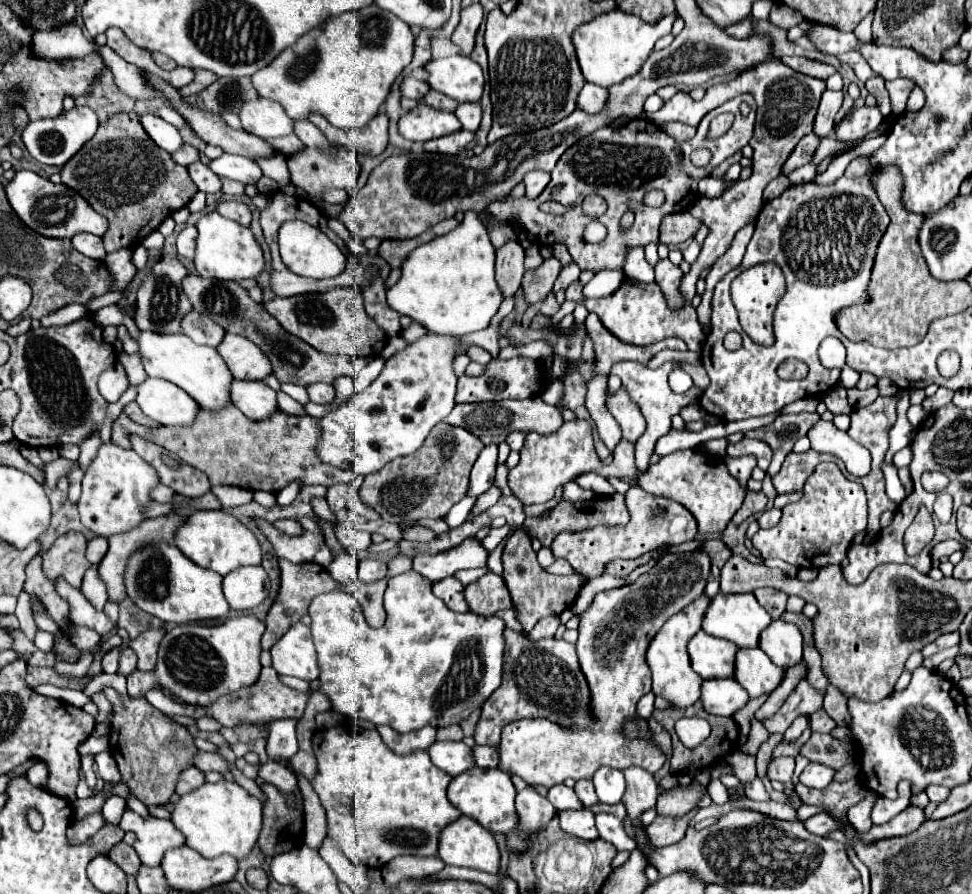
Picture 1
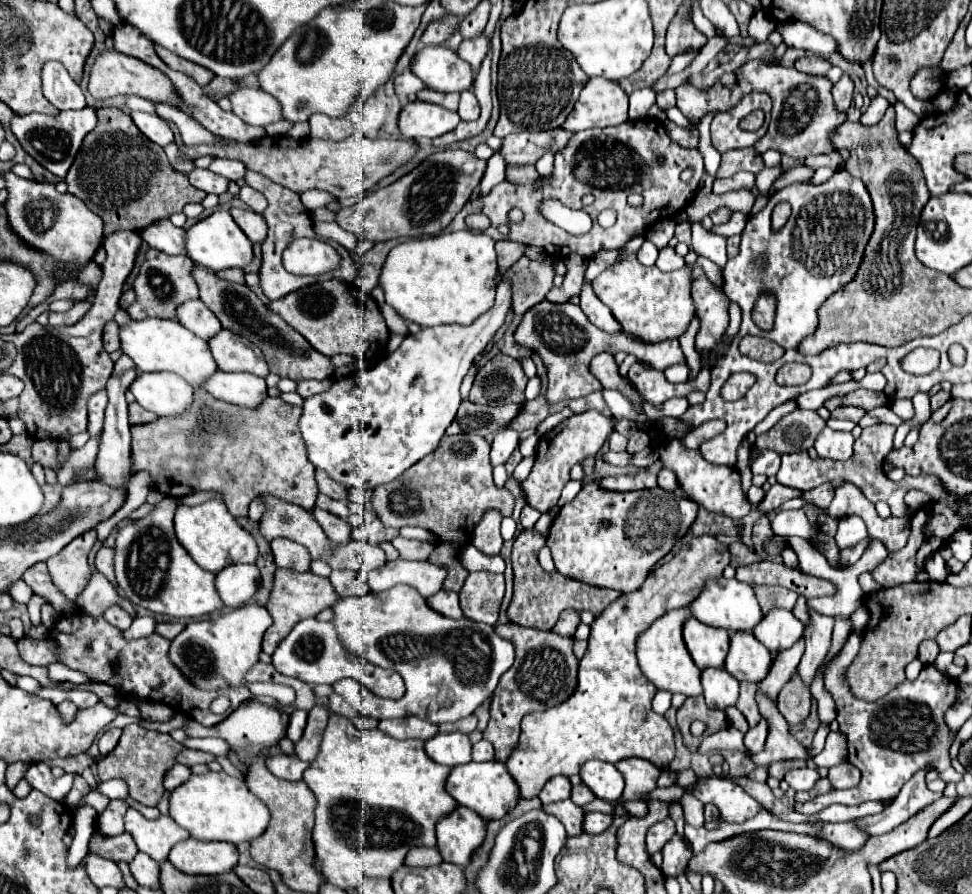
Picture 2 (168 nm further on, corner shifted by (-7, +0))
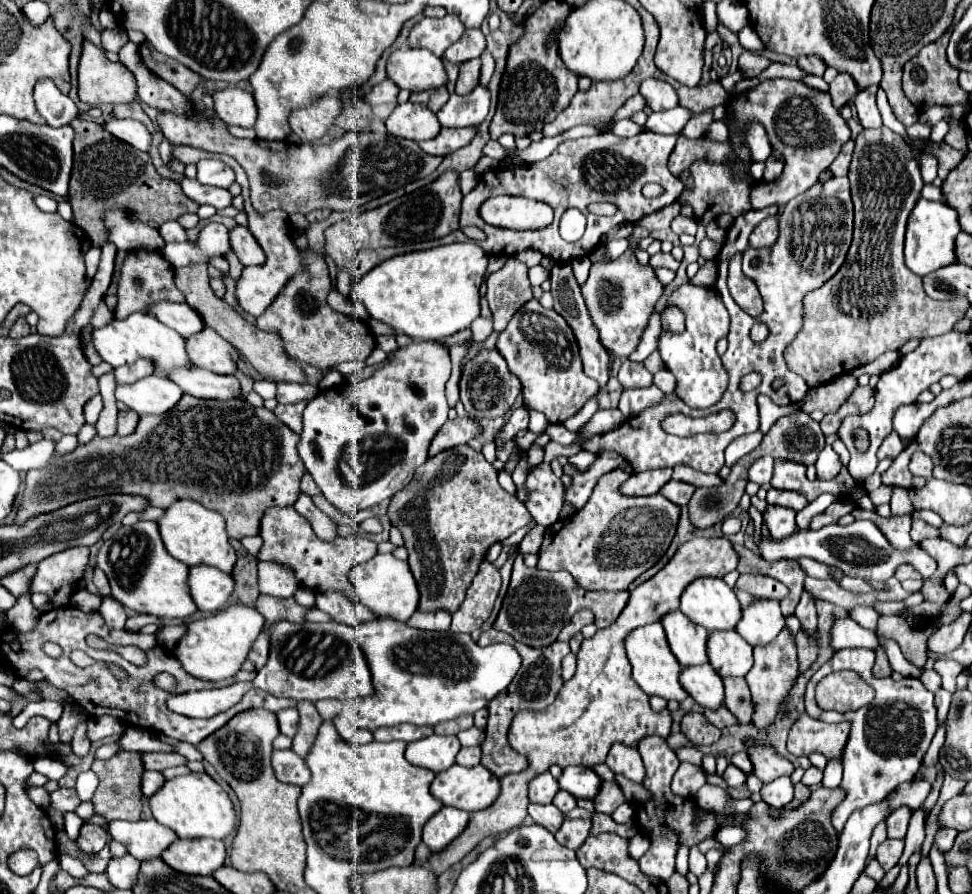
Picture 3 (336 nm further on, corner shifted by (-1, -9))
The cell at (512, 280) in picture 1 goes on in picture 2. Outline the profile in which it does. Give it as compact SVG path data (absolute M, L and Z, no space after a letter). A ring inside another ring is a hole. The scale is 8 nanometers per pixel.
M500 281L494 307L472 325L436 325L418 331L416 335L406 335L400 347L380 359L372 369L352 371L350 375L336 379L330 389L308 397L302 407L304 413L298 427L308 449L308 459L314 467L322 469L330 479L342 483L346 489L366 491L398 479L406 469L432 453L438 447L446 427L456 417L464 375L468 373L474 357L480 355L488 341L496 335L508 311L510 283Z

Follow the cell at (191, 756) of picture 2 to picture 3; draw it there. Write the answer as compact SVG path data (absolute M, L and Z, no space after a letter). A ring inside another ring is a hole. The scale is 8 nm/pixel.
M152 752L152 754L144 754L144 766L146 770L166 770L172 766L182 766L188 760L182 754L164 754L164 752Z

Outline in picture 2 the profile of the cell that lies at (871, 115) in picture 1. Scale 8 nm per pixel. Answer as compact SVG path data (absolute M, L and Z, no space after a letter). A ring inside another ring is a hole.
M876 95L876 97L870 101L870 107L866 109L866 113L862 113L860 123L862 123L862 125L876 125L876 123L884 117L888 105L890 105L890 103L888 103L882 95Z

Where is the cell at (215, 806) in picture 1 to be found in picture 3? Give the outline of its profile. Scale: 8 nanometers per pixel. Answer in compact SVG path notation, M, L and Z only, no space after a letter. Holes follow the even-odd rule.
M190 772L188 776L168 780L152 798L150 808L154 818L172 828L180 838L216 838L224 840L236 830L238 814L230 800L230 796L222 790L222 786L210 778L206 772L196 774Z

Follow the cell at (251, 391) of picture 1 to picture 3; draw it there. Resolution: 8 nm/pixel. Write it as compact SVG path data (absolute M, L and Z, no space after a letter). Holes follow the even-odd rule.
M198 366L178 368L168 376L176 382L186 394L196 398L212 398L212 400L228 400L240 398L240 382L236 376L220 376Z

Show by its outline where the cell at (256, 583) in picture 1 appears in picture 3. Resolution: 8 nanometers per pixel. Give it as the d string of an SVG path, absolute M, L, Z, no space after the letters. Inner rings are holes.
M192 566L190 568L190 592L202 612L218 612L228 606L230 596L234 594L234 578L212 566Z

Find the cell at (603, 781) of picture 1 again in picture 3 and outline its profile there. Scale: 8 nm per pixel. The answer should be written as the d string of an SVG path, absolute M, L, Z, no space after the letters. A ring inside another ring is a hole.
M568 766L562 772L558 784L562 790L570 792L578 800L594 800L602 788L602 778L590 768Z

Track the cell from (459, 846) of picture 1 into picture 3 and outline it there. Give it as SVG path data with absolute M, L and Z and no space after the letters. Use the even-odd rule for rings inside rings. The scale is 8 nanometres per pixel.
M444 806L438 814L434 814L424 824L422 842L432 850L432 854L438 854L450 842L454 842L460 836L460 832L464 832L468 822L470 822L470 814L468 812Z

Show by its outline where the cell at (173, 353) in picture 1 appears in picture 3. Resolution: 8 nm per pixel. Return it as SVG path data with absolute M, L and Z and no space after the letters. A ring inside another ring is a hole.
M130 314L126 320L112 320L108 326L98 328L92 332L92 342L102 356L104 362L118 366L132 366L132 362L140 358L150 358L150 362L156 366L158 376L168 376L172 370L180 366L192 366L192 360L188 358L184 338L176 334L172 328L158 322L154 316L148 314Z

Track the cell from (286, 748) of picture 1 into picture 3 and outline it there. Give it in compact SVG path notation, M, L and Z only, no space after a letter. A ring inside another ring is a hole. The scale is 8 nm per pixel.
M288 708L288 710L278 712L276 716L278 716L280 732L282 732L284 736L294 738L294 736L296 736L296 730L298 730L298 726L300 726L300 716L298 716L298 710L296 710L296 708Z

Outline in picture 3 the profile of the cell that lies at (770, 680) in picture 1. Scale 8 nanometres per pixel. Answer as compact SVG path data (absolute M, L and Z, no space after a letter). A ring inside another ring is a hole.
M712 632L708 638L708 658L722 676L746 676L752 668L752 646L736 632Z

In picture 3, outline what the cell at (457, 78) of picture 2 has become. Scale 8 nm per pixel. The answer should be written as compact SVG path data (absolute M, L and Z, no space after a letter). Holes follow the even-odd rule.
M400 48L388 58L388 78L408 92L438 90L448 84L442 58L424 48Z

